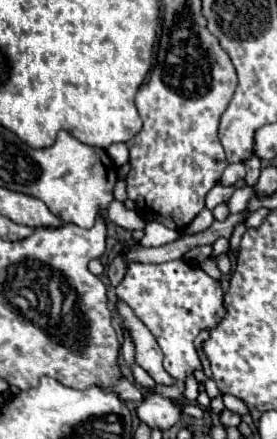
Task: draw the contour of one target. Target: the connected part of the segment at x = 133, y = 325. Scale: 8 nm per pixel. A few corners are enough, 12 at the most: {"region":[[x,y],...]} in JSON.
{"region":[[125,303],[117,311],[131,329],[135,363],[155,383],[175,385],[163,369],[163,353],[155,337],[137,321]]}

